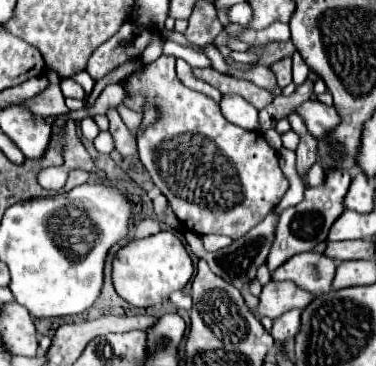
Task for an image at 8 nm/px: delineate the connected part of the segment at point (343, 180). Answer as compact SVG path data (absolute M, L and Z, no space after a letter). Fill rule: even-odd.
M340 169L328 171L326 183L322 187L308 187L304 193L304 199L298 205L282 211L280 221L278 221L278 229L276 229L276 239L274 239L272 251L266 261L270 273L274 273L280 265L284 265L284 261L288 261L290 257L304 253L304 251L312 251L318 243L326 241L332 223L344 211L344 197L348 193L350 181L352 181L352 177L348 171L340 171Z

